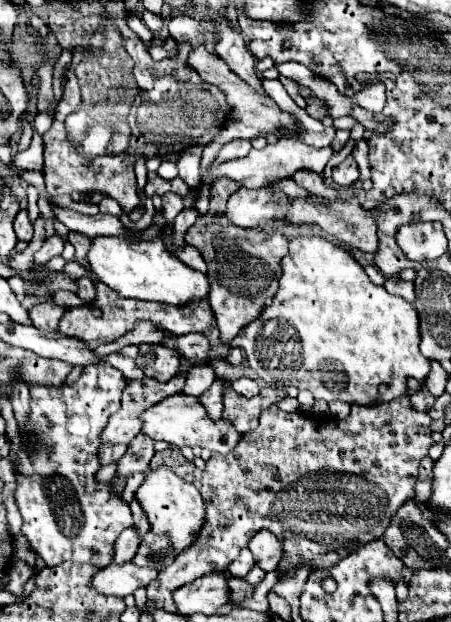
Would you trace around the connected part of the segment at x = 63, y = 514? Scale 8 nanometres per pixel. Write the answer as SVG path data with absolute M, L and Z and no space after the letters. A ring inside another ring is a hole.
M108 362L90 364L82 372L74 386L58 388L30 388L30 418L28 432L32 436L32 448L20 450L20 476L16 488L16 502L24 518L22 534L28 538L32 550L54 568L62 562L86 562L96 568L104 568L112 562L112 548L122 530L132 528L130 506L110 490L110 482L96 482L98 464L98 436L106 426L106 420L120 410L120 398L128 386L124 374Z

